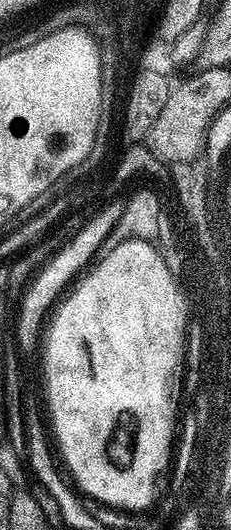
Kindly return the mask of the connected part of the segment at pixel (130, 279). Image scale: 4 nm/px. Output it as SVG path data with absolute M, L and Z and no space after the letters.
M132 240L128 248L112 248L107 254L102 254L101 257L93 263L90 275L71 292L67 293L65 297L57 303L56 309L53 311L52 317L48 322L48 329L44 334L44 341L46 343L46 351L44 352L44 377L50 378L50 394L51 394L51 407L52 416L48 419L49 425L54 425L54 434L58 437L58 446L62 449L62 458L66 461L66 466L70 469L72 477L78 481L77 489L83 490L86 494L91 494L95 498L95 503L101 504L104 500L122 503L122 506L139 505L144 500L150 497L149 491L154 483L154 475L162 470L162 462L166 462L166 442L170 442L170 374L174 374L174 366L178 366L178 342L182 342L182 298L178 298L178 290L174 290L173 283L170 282L169 275L165 274L164 267L161 264L156 264L155 256L155 243L143 242L141 247L138 247L140 240Z

